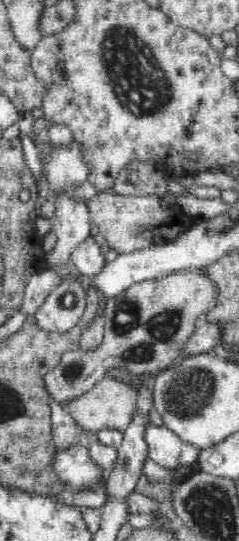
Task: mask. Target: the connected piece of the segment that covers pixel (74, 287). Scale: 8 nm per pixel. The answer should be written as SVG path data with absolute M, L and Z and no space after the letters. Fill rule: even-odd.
M64 280L47 297L45 303L39 307L39 311L31 319L36 321L43 330L51 330L56 333L69 331L82 319L92 293L92 291L85 291L77 281ZM66 293L75 295L76 303L73 307L63 306L63 296Z

